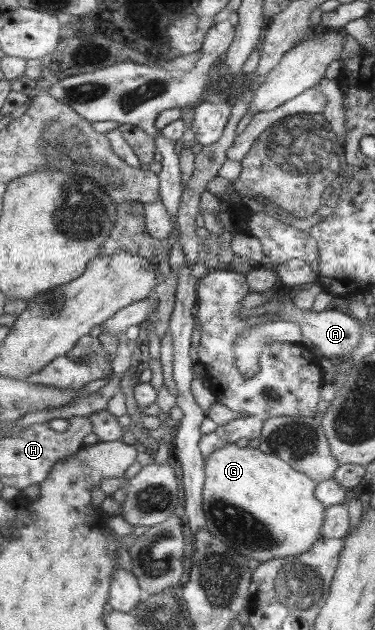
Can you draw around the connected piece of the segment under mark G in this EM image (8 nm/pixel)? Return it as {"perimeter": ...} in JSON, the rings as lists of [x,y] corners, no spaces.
{"perimeter":[[[226,444],[206,456],[203,461],[204,481],[202,488],[202,511],[204,511],[208,533],[214,538],[218,538],[222,543],[228,544],[237,550],[238,553],[245,555],[247,558],[256,559],[258,562],[267,562],[276,558],[288,558],[298,554],[304,554],[318,542],[322,535],[322,525],[325,523],[325,505],[317,499],[315,495],[317,483],[303,472],[294,471],[293,468],[280,459],[278,456],[261,452],[258,448],[249,446],[238,447],[236,444]]]}

